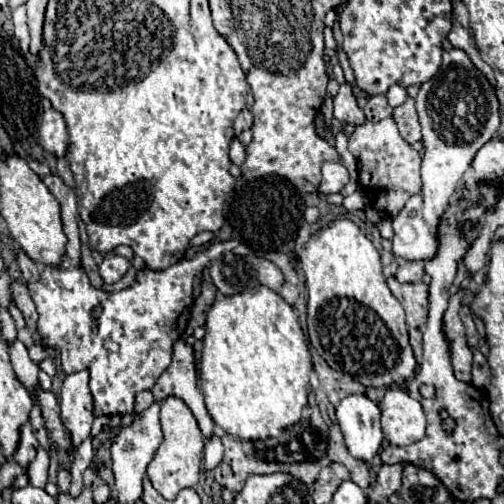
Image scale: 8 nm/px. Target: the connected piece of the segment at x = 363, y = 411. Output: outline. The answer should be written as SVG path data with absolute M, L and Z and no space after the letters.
M349 395L337 405L337 419L345 443L355 459L371 461L379 453L383 443L379 417L379 407L367 395Z

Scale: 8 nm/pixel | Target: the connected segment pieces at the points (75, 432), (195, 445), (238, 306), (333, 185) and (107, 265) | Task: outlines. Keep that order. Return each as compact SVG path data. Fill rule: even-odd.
M87 369L65 377L59 403L61 403L63 425L71 433L71 441L77 447L83 439L89 437L91 425L95 419L93 395L89 389L89 371Z
M167 397L161 401L161 425L163 425L163 443L155 451L147 473L153 487L165 499L175 499L181 489L197 485L199 469L201 469L203 437L193 413L185 405L185 401L179 397Z
M259 285L237 295L219 297L211 305L199 361L199 383L211 419L229 435L239 439L265 439L279 435L283 429L297 423L303 407L307 405L311 371L311 353L297 321L297 313L273 289Z
M325 161L321 165L321 183L319 183L319 191L329 195L329 193L339 193L347 181L349 181L349 173L347 169L341 165L341 163L331 163L331 161Z
M105 255L103 263L99 265L99 273L105 283L117 283L127 273L129 267L131 267L129 259L119 255Z

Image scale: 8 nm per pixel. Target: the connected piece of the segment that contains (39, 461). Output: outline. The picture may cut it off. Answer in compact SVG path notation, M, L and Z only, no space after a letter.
M39 447L35 461L29 463L29 467L25 469L29 485L33 485L33 487L45 487L47 485L47 469L49 469L49 455L47 455L45 449Z

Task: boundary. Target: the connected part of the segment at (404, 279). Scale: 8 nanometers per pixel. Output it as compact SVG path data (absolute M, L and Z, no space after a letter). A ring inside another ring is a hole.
M399 261L399 269L395 273L399 283L419 283L423 275L423 263L419 261Z

